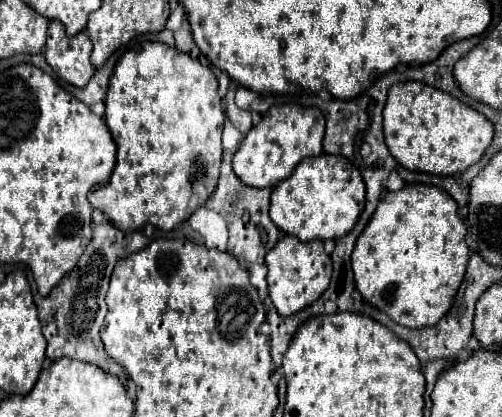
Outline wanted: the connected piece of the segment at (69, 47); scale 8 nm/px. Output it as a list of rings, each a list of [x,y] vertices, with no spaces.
[[[58,20],[50,22],[44,56],[58,78],[78,88],[86,86],[96,70],[90,64],[90,52],[92,52],[92,42],[86,32],[80,32],[76,36],[66,36],[62,22]]]

